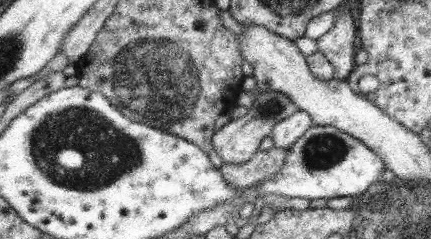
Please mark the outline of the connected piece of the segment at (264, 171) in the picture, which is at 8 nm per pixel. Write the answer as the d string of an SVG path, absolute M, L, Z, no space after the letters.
M275 146L266 151L258 150L248 162L242 164L223 163L219 170L224 174L225 181L229 182L229 186L236 186L239 190L249 189L257 182L265 181L267 178L273 177L273 174L278 173L281 166L285 164L285 158L288 156L289 150L290 148L276 148Z

